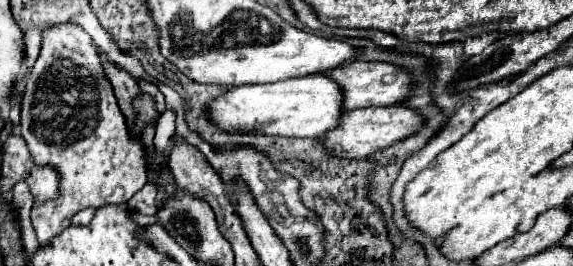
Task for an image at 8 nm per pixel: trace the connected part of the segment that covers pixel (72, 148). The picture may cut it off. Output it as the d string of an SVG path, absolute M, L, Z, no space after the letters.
M57 23L57 27L49 27L43 35L41 53L27 75L27 89L21 103L21 135L25 137L37 165L53 165L61 173L61 197L57 201L33 205L31 209L31 223L41 245L65 231L65 227L69 227L69 219L77 211L107 203L127 203L147 183L143 145L131 135L125 115L119 111L93 41L75 23Z

